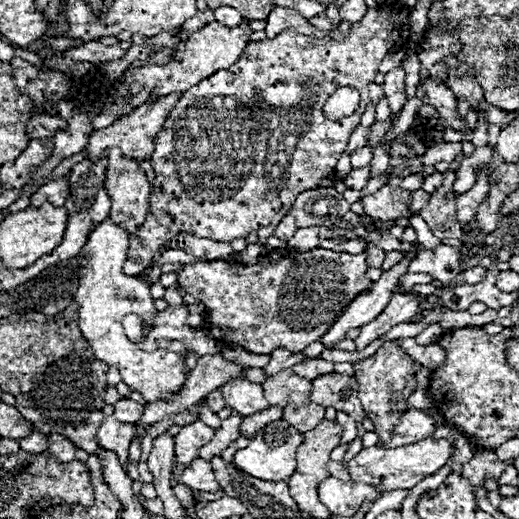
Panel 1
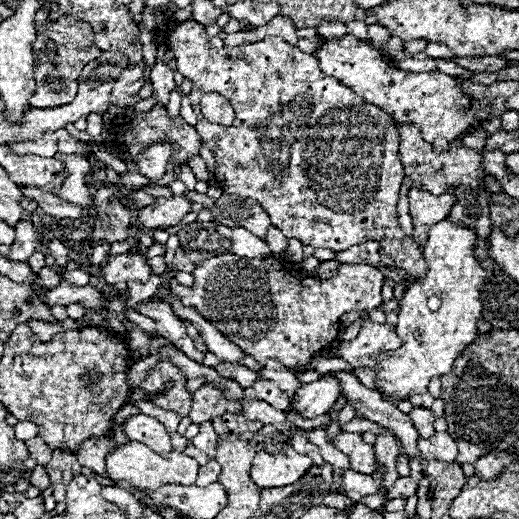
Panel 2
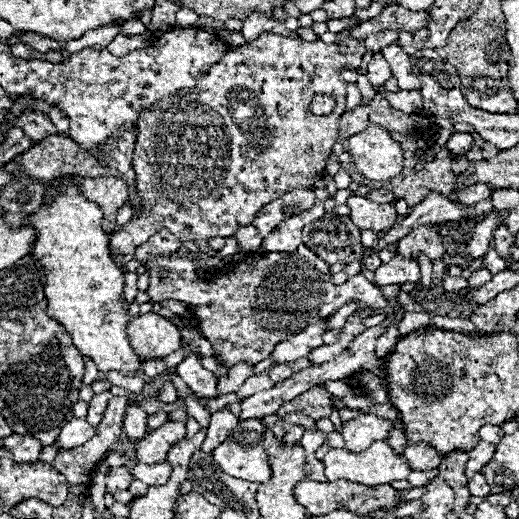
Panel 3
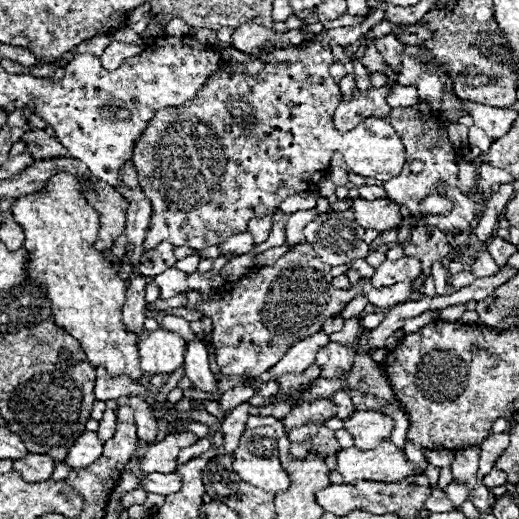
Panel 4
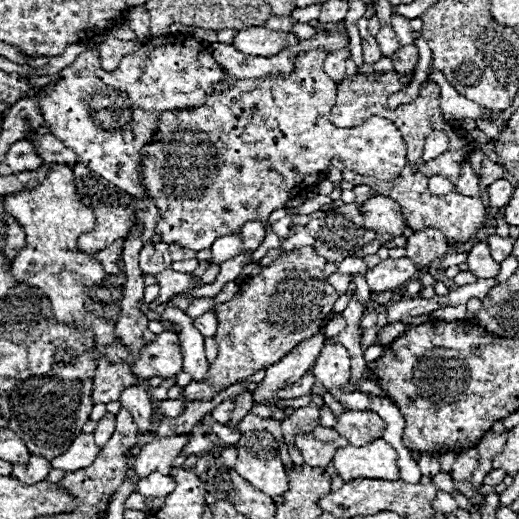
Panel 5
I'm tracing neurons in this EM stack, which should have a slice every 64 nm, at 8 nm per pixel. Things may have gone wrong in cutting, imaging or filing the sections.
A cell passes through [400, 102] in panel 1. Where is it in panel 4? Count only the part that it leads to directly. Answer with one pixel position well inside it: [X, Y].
[374, 63]

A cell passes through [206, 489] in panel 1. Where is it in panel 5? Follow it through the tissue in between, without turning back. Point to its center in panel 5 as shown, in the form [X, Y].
[155, 485]

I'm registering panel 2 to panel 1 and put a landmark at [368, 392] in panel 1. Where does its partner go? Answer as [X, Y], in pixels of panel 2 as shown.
[181, 396]

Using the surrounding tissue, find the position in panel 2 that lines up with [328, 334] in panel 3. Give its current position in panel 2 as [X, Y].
[198, 338]

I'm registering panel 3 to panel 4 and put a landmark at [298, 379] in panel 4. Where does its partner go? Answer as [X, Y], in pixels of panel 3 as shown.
[287, 376]

